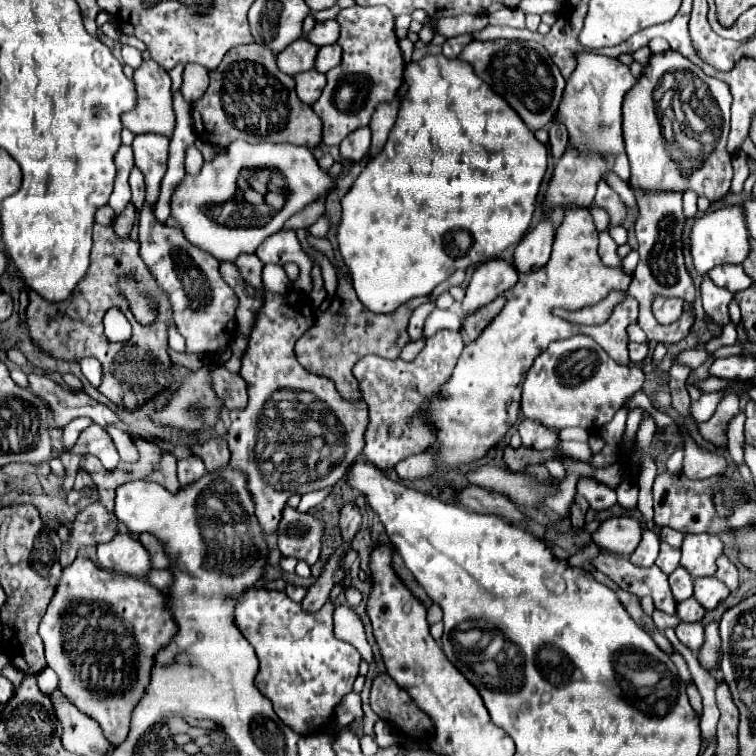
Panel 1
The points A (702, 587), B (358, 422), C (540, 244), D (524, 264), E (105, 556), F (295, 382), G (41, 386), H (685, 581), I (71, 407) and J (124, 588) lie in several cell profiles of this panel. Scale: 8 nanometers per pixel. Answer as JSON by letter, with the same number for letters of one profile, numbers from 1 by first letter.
{"A":1,"B":2,"C":3,"D":3,"E":4,"F":2,"G":5,"H":6,"I":5,"J":7}

